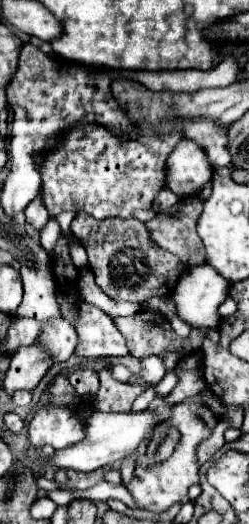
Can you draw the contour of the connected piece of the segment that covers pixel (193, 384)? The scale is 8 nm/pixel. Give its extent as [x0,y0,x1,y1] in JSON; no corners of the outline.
[165,369,205,403]

